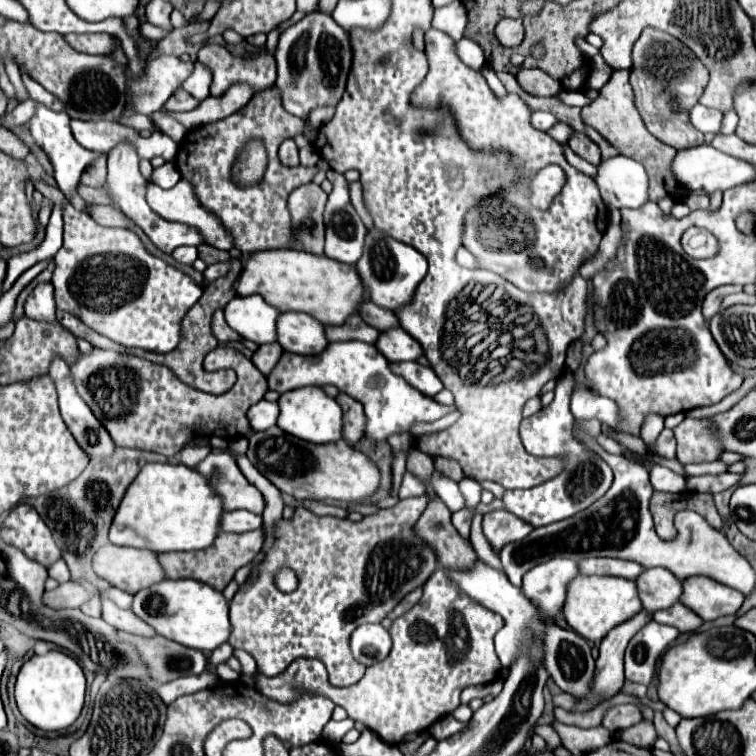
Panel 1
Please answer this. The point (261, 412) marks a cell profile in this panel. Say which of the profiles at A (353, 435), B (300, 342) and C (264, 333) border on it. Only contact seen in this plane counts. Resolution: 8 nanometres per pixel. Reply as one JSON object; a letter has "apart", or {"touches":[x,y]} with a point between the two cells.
{"A":"apart","B":"apart","C":"apart"}

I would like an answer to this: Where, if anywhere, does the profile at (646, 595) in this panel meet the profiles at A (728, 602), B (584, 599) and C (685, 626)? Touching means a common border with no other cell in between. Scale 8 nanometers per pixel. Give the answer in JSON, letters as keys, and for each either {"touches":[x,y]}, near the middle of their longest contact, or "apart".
{"A":{"touches":[681,592]},"B":{"touches":[638,593]},"C":{"touches":[665,609]}}

